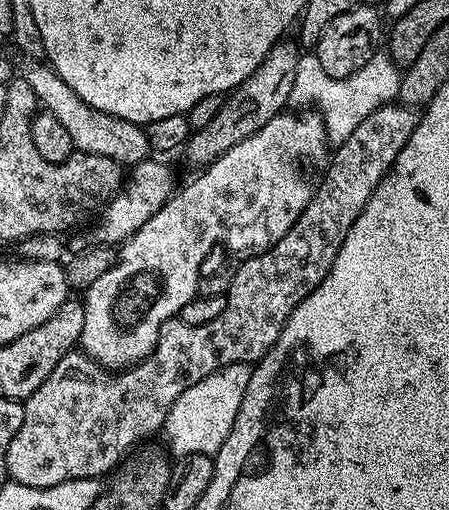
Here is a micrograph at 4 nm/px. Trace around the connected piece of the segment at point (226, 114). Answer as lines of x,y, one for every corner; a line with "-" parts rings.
287,41
278,42
269,52
269,56
261,60
259,67
236,90
230,91
229,97
220,105
213,120
209,120
205,128
194,131
187,139
181,154
187,157
189,165
199,166
195,168
210,166
222,154
229,152
229,148
241,144
241,140
249,140
249,136
265,128
265,124
269,124
273,116
284,113
289,92
293,92
293,79
297,76
297,64
301,57
300,47
294,41

